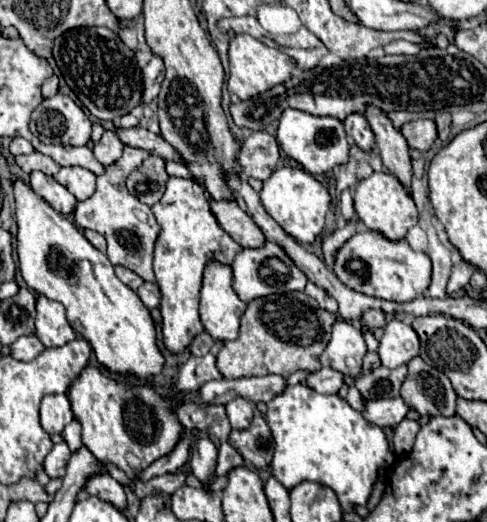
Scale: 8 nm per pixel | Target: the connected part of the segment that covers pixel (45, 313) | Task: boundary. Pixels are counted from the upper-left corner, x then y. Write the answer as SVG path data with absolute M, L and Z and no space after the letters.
M40 296L36 300L36 336L46 348L58 348L76 338L72 326L66 320L66 310L60 302Z

